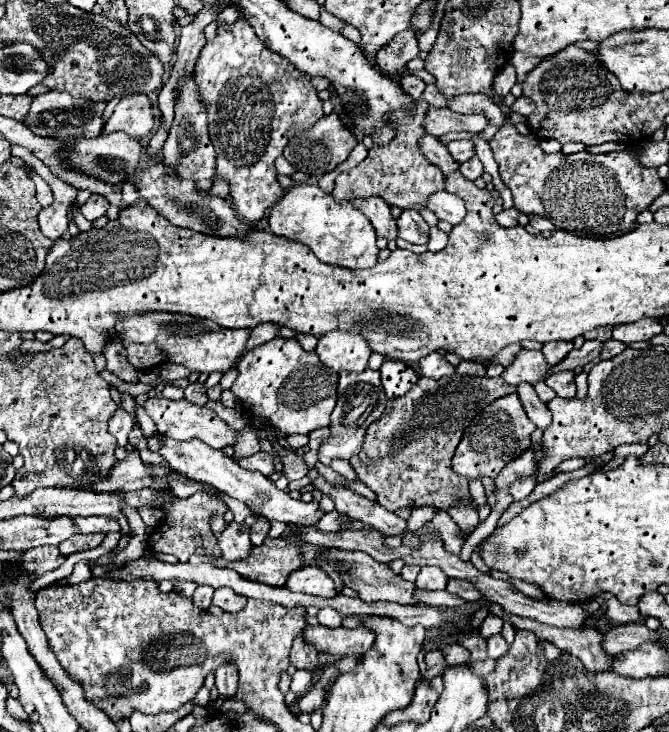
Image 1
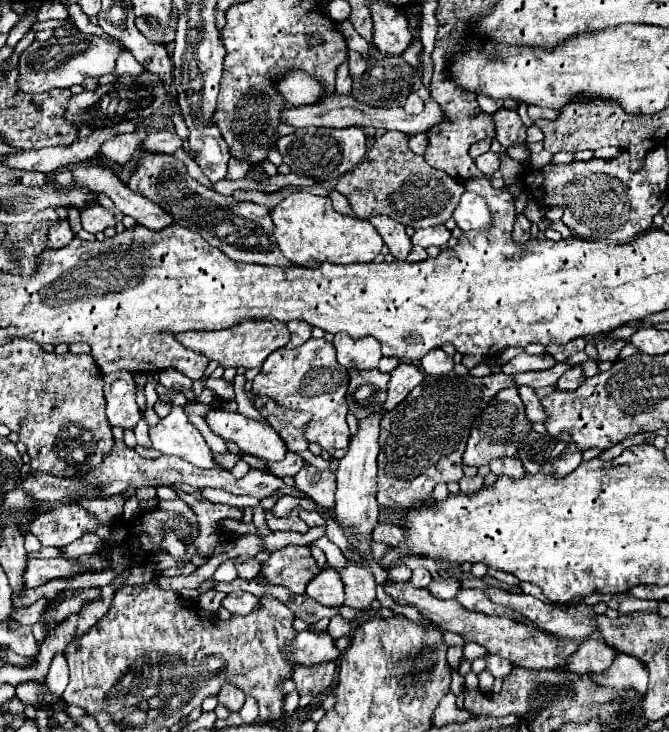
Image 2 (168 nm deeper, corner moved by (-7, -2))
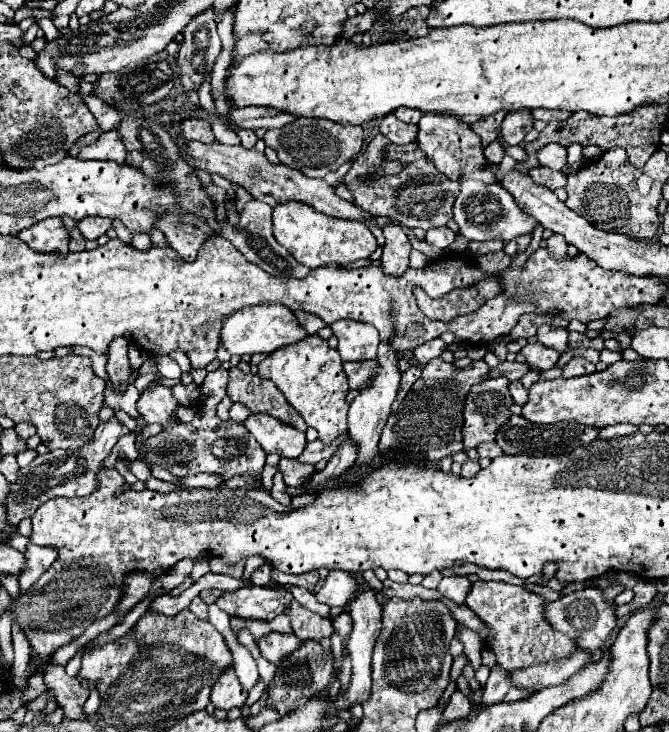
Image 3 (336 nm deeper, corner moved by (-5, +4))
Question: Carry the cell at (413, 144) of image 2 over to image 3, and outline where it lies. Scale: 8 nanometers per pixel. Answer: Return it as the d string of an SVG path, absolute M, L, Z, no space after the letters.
M387 114L383 120L381 120L381 126L379 130L389 138L393 140L395 144L409 144L413 140L417 140L417 124L405 124L401 120L397 120L395 114Z

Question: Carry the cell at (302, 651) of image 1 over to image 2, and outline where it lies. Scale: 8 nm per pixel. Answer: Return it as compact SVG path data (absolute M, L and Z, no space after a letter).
M323 662L323 664L315 664L315 666L301 666L301 664L293 666L291 680L295 682L295 686L297 686L295 690L301 696L299 710L309 706L317 694L329 690L333 676L335 676L333 662Z

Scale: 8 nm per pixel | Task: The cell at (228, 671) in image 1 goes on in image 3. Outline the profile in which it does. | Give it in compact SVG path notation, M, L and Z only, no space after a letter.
M229 668L229 672L225 672L221 676L221 680L213 686L211 702L215 704L215 708L231 710L235 706L243 706L245 700L247 700L247 692L243 690L241 682L237 680L233 668Z

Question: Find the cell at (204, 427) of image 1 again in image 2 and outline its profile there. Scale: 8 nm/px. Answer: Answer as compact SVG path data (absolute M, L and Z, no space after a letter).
M211 410L205 418L209 428L223 440L235 442L241 452L259 456L263 460L283 460L287 446L283 438L265 422L241 416L239 412Z

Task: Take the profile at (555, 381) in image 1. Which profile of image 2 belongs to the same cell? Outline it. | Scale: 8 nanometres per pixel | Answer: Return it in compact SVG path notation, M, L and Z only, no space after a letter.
M573 366L573 368L569 368L569 370L559 378L559 382L557 382L557 390L569 392L569 390L579 388L583 382L585 382L583 366Z

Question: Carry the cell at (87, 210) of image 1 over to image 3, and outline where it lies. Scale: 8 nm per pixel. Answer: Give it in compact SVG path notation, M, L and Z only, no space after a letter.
M91 216L91 218L79 220L77 228L81 230L81 234L87 240L95 240L95 238L99 238L101 234L105 234L111 228L111 220L109 218L101 218L101 216Z

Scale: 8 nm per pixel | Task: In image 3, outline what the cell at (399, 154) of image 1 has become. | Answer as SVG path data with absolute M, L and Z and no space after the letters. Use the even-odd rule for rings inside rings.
M381 132L369 142L365 152L355 158L353 168L345 174L343 184L353 194L353 204L369 212L371 216L387 216L397 220L405 228L439 228L445 226L453 216L453 202L459 196L459 182L441 174L427 154L411 142L407 146L397 146L389 142ZM385 162L401 162L403 170L393 176L381 176L377 170Z

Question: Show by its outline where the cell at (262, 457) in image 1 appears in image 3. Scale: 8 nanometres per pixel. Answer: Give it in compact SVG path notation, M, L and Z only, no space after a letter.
M341 434L339 440L337 440L337 444L331 444L331 446L321 444L321 440L307 442L305 450L301 452L301 456L299 456L297 460L299 460L299 462L307 462L307 464L317 464L319 460L329 460L329 458L335 454L337 446L339 446L343 440L347 440L347 434Z

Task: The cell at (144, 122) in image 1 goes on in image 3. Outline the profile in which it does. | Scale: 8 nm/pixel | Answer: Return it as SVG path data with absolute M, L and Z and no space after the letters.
M113 130L113 132L105 132L103 136L99 136L99 140L95 140L93 144L85 146L77 158L79 160L113 160L121 164L125 162L127 152L125 152L119 132Z

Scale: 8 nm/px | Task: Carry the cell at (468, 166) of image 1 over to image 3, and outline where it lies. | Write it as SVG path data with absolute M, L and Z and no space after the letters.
M501 140L491 142L491 144L483 150L483 154L485 154L485 158L489 160L489 164L495 164L495 166L497 166L497 164L503 160L503 156L505 156L505 150L503 150Z

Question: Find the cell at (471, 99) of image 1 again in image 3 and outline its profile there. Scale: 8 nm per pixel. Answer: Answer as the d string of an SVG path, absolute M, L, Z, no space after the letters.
M529 110L509 112L501 124L501 140L509 146L521 144L525 134L531 130L531 126L533 126L533 118Z

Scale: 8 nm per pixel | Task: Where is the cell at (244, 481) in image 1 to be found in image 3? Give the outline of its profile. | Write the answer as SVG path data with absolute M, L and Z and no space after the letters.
M159 382L149 384L151 390L145 390L137 402L137 410L149 424L161 424L163 430L171 430L181 422L175 416L179 408L177 400L173 398L171 390Z

